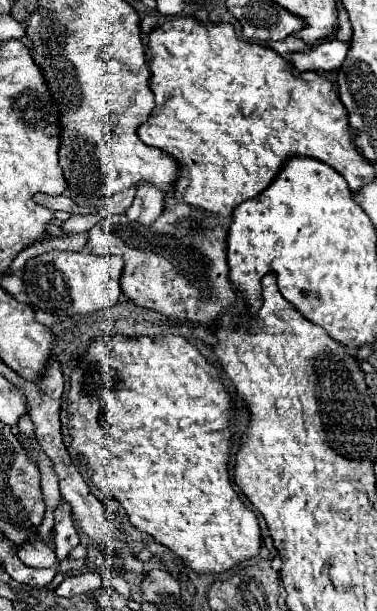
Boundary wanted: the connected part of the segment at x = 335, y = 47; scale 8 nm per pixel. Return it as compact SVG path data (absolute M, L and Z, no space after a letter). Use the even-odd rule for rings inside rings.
M331 39L317 47L313 47L309 53L293 53L291 65L295 71L333 71L341 67L349 53L349 43Z

